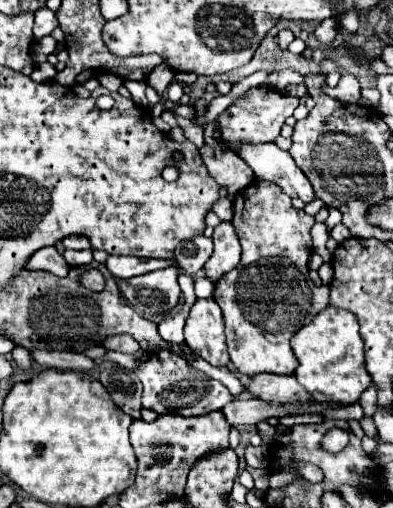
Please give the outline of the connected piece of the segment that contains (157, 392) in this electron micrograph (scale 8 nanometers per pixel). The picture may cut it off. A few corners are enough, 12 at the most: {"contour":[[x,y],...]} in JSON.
{"contour":[[169,349],[135,369],[143,407],[183,417],[233,401]]}

